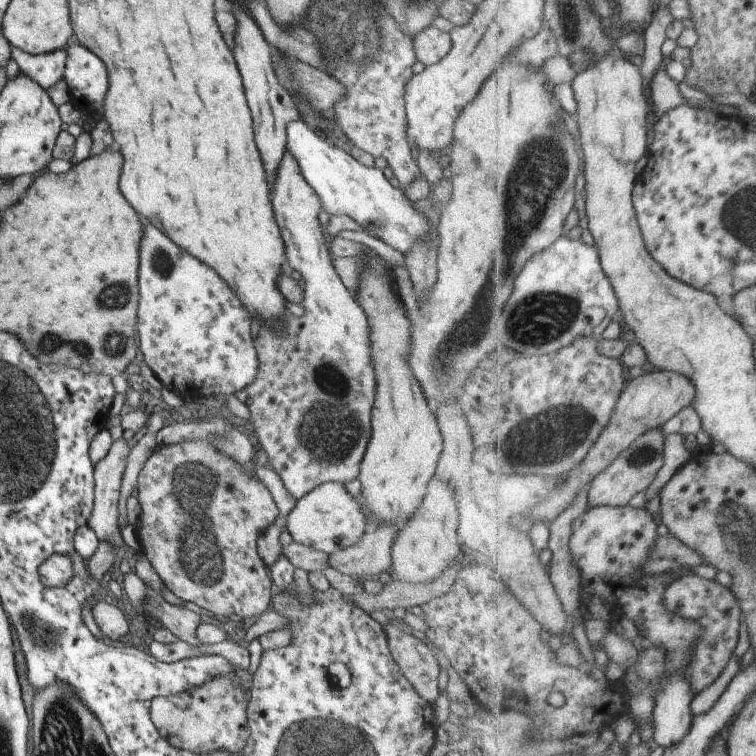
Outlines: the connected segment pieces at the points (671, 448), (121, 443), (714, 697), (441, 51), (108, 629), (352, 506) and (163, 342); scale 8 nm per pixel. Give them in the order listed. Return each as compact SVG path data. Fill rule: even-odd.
M680 433L666 434L665 444L663 444L663 456L665 456L664 468L659 472L654 484L647 490L647 500L649 501L656 493L661 490L671 481L671 478L678 473L691 458L695 457L695 452L687 452L685 446L685 434Z
M117 438L112 442L104 458L101 458L93 468L93 508L87 518L85 525L95 534L98 542L109 542L115 546L115 550L123 546L123 540L117 528L117 500L119 500L119 488L121 488L121 478L125 460L129 454L129 446L123 438Z
M731 656L729 664L723 668L719 678L708 688L696 694L693 704L691 704L691 715L699 716L705 714L716 703L726 686L730 683L733 676L739 672L740 664L736 656Z
M433 25L427 26L415 34L411 41L415 58L424 67L435 65L451 50L449 33L441 32Z
M97 601L91 608L90 617L103 638L106 637L109 641L118 640L128 632L128 622L123 618L121 610L107 602Z
M329 482L313 488L308 494L296 500L295 505L285 517L283 528L291 536L291 540L301 546L313 548L315 551L331 554L356 544L367 532L365 516L357 499L353 498L343 484Z
M145 226L141 237L141 246L139 246L139 266L137 266L137 270L139 270L138 307L135 323L137 347L139 347L139 352L141 352L141 361L151 369L151 372L153 372L162 387L170 391L177 391L182 395L194 399L218 394L224 396L234 395L237 390L249 386L255 380L255 374L257 374L257 354L255 354L254 341L249 336L249 330L251 330L251 316L249 311L239 304L239 300L235 298L235 294L225 286L225 282L209 266L205 266L199 260L195 260L189 254L185 254L169 238L165 238L157 228Z

